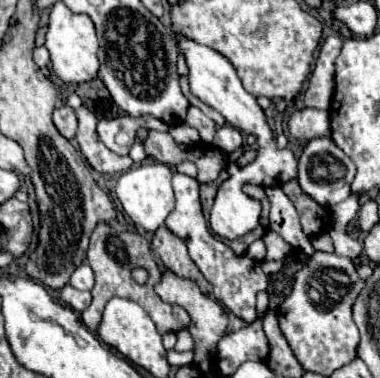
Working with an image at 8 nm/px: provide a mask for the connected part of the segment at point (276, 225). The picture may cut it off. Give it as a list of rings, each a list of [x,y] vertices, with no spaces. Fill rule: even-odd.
[[[267,187],[265,193],[271,203],[269,227],[275,233],[279,233],[287,243],[291,243],[295,249],[301,249],[306,255],[312,256],[315,250],[309,237],[301,231],[299,215],[289,197],[285,197],[285,193],[279,187]]]

